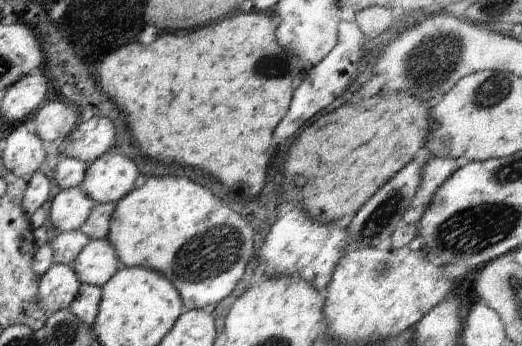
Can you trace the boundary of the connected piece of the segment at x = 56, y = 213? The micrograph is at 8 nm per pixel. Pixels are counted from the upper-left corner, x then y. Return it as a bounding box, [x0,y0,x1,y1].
[48,187,95,233]

